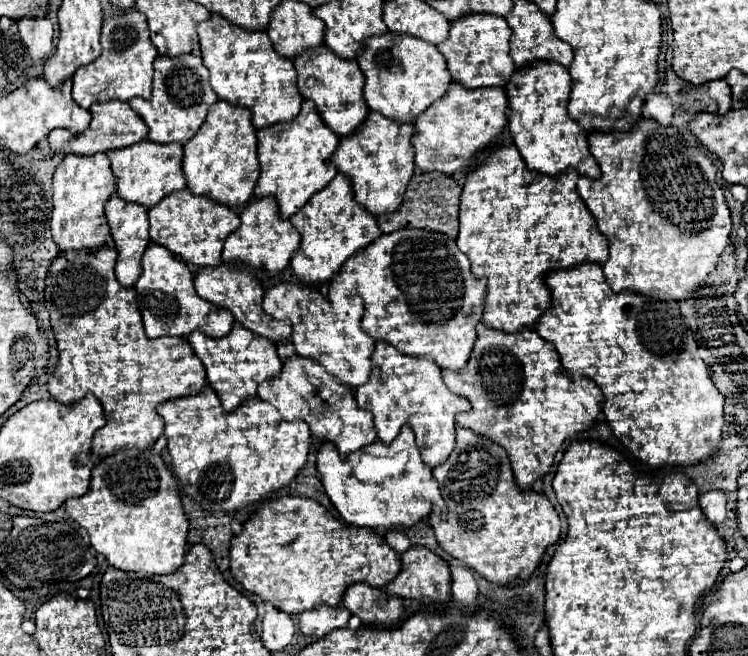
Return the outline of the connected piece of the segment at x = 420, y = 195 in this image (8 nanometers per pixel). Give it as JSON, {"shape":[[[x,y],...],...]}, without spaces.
{"shape":[[[414,174],[406,194],[404,194],[404,202],[402,208],[392,212],[392,214],[384,214],[378,218],[378,226],[384,234],[402,230],[402,228],[424,228],[424,230],[434,230],[434,232],[442,232],[450,238],[458,236],[458,200],[460,200],[460,186],[446,174]]]}

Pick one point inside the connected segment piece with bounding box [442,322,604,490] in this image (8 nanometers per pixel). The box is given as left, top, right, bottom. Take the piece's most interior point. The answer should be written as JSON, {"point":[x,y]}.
{"point":[522,399]}

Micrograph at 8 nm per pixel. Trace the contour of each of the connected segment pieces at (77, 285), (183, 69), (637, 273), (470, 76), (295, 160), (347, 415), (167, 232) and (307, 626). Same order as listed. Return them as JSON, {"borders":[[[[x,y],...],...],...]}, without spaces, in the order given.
{"borders":[[[[100,248],[98,252],[64,252],[60,254],[46,276],[46,308],[50,312],[50,324],[60,354],[58,366],[48,380],[48,392],[60,404],[76,404],[86,394],[94,394],[104,408],[106,424],[94,434],[92,454],[96,458],[110,456],[114,452],[136,448],[150,448],[164,432],[164,422],[156,412],[156,406],[170,400],[196,394],[208,386],[204,366],[192,352],[184,338],[160,338],[150,340],[144,334],[140,310],[136,304],[134,288],[122,288],[114,276],[114,248]]],[[[186,54],[178,58],[160,56],[154,62],[154,84],[152,84],[152,98],[142,100],[134,98],[128,104],[134,112],[146,122],[148,126],[148,140],[156,144],[186,144],[206,120],[208,108],[216,104],[218,96],[214,94],[208,82],[208,70],[202,64],[200,56]]],[[[640,120],[628,134],[592,132],[588,144],[602,176],[598,180],[582,176],[578,194],[610,244],[610,256],[604,264],[606,282],[616,294],[630,290],[656,300],[686,300],[718,268],[722,252],[730,244],[730,210],[724,202],[724,190],[716,184],[718,168],[712,156],[702,152],[690,132],[664,128],[654,120]]],[[[468,14],[452,22],[450,36],[438,46],[438,52],[446,58],[448,72],[456,84],[464,88],[506,88],[516,66],[508,54],[512,30],[504,18],[494,14]]],[[[310,100],[302,102],[296,120],[262,128],[256,132],[256,136],[260,178],[256,182],[254,196],[276,198],[280,218],[290,218],[292,214],[296,214],[310,200],[312,194],[320,192],[338,174],[332,164],[332,154],[336,152],[340,140],[334,132],[330,132],[330,128],[326,128],[326,124],[316,112],[316,106]]],[[[292,356],[284,362],[280,378],[262,382],[257,395],[276,406],[284,420],[304,420],[310,426],[312,436],[320,442],[334,444],[342,458],[348,458],[352,452],[360,452],[376,440],[372,412],[358,408],[352,390],[330,378],[328,372],[314,360]]],[[[180,190],[166,196],[166,200],[148,210],[148,218],[152,242],[168,248],[180,260],[200,268],[222,264],[220,254],[224,238],[232,234],[240,224],[240,218],[234,210],[222,208],[220,204],[214,204],[212,200],[206,200],[202,196],[194,196],[190,194],[190,190]]],[[[318,606],[314,610],[302,612],[298,616],[298,626],[304,636],[314,636],[322,638],[328,632],[336,628],[346,628],[350,620],[350,612],[346,608],[330,608],[330,606]]]]}

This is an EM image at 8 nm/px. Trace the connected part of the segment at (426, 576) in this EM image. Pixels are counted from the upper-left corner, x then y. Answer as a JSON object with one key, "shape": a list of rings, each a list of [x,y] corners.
{"shape":[[[412,546],[408,552],[400,556],[402,560],[402,570],[400,574],[386,584],[386,594],[388,596],[400,596],[406,600],[428,600],[438,606],[448,606],[450,604],[450,586],[452,586],[452,576],[448,564],[430,552],[424,546]]]}

